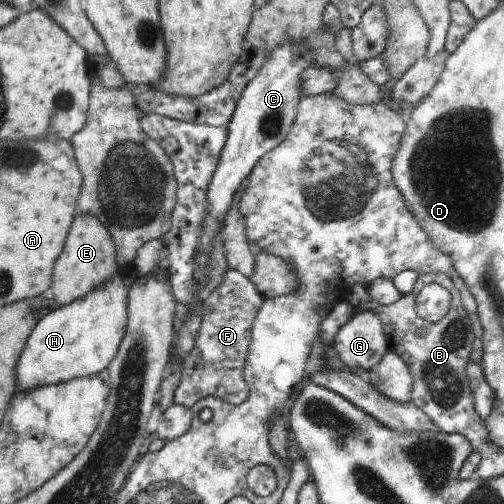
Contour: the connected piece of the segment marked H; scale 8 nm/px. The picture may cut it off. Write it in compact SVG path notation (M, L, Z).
M116 274L109 282L96 287L84 298L67 305L53 304L49 310L41 313L17 364L18 390L55 385L73 378L104 375L106 366L117 356L120 340L125 338L126 306L129 306L129 298L126 298L126 294L129 294L128 286L132 286L132 280Z

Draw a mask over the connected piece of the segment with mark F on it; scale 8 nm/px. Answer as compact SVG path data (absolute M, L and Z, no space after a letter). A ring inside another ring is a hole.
M227 269L221 283L202 300L202 322L194 348L182 362L179 385L173 402L192 408L204 397L216 397L239 405L249 397L246 357L251 343L251 328L265 299L252 281L236 269Z

